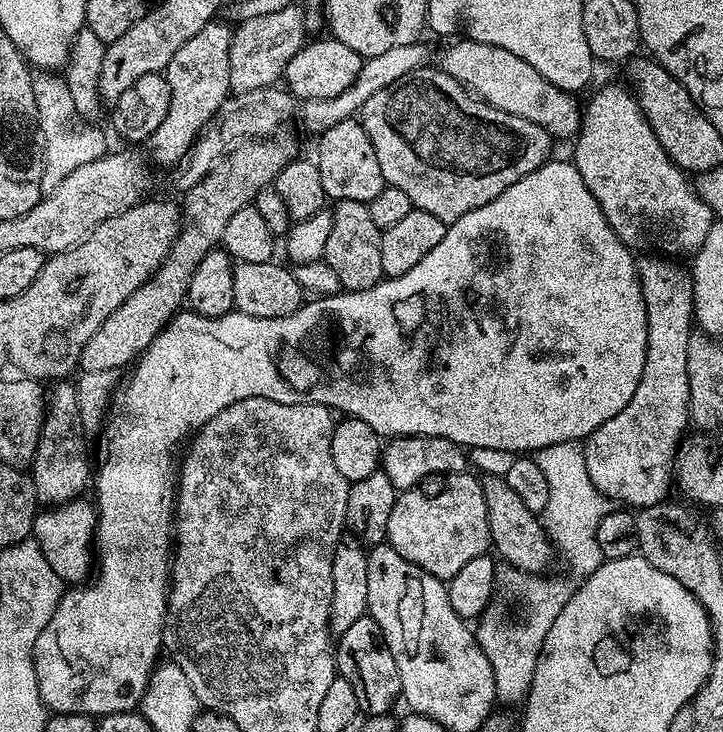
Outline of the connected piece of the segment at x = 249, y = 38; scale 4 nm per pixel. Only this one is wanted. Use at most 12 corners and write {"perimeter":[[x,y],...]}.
{"perimeter":[[299,7],[239,21],[232,92],[271,88],[304,47]]}

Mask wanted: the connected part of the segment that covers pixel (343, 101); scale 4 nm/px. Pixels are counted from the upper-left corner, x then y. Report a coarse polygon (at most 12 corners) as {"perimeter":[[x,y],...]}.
{"perimeter":[[424,42],[367,57],[334,98],[303,101],[313,134],[353,119],[366,98],[428,63]]}

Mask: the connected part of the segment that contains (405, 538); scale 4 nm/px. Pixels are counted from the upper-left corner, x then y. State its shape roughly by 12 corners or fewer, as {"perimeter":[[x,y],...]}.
{"perimeter":[[480,480],[397,495],[387,543],[445,582],[490,548]]}

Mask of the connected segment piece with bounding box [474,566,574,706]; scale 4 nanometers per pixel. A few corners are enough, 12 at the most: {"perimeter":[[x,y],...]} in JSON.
{"perimeter":[[496,574],[475,625],[501,705],[534,682],[542,642],[574,584]]}

